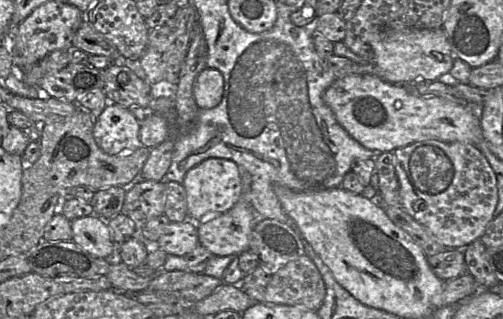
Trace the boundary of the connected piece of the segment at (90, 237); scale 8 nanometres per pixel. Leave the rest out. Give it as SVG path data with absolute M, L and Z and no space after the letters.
M91 214L72 221L72 241L89 254L110 259L116 254L117 244L113 241L107 221Z

